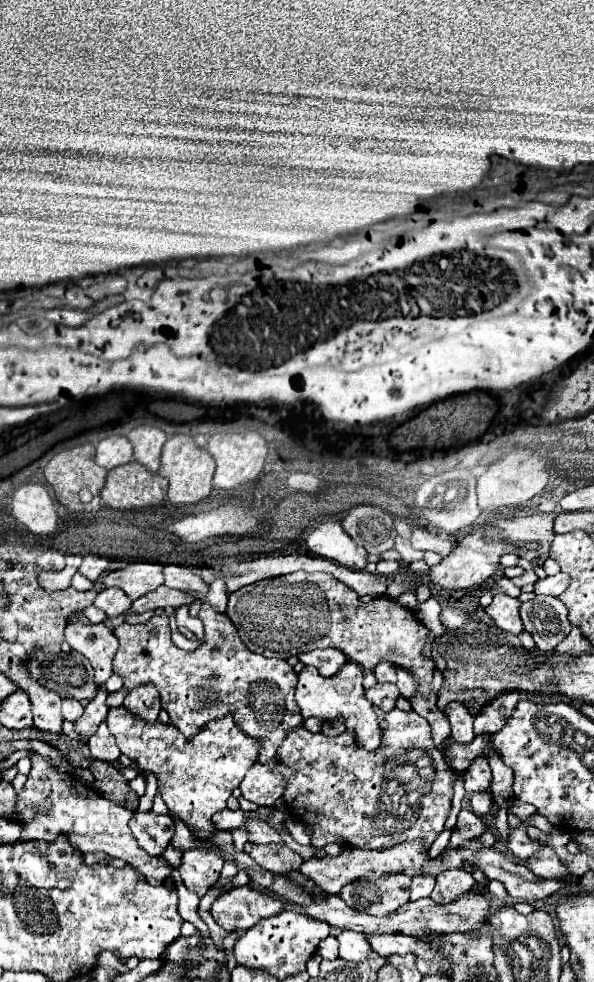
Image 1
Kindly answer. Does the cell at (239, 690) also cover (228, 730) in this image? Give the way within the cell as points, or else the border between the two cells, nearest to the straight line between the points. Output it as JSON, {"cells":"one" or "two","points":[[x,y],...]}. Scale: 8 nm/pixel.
{"cells":"two","points":[[201,730],[209,722],[217,721],[224,718],[227,714],[232,714],[233,720],[242,728],[242,731],[246,735],[255,738]]}

